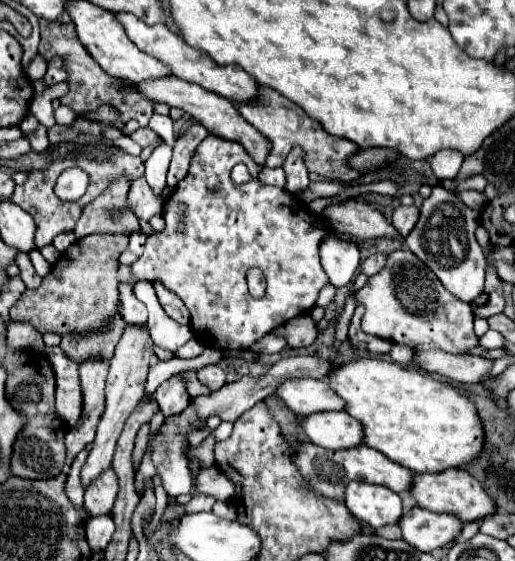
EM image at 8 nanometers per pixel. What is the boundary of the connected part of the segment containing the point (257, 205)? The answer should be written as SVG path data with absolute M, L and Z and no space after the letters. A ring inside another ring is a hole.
M208 135L198 145L188 175L164 203L162 217L166 229L146 239L142 257L132 265L136 281L162 283L176 293L190 311L194 337L218 351L246 351L272 329L302 313L310 313L320 289L328 283L320 265L320 243L326 237L342 239L298 195L260 183L260 171L262 165L240 143ZM236 163L244 163L250 171L246 185L236 185L230 179ZM180 205L188 207L184 233L176 231ZM250 267L264 271L268 289L262 299L254 299L248 293L246 271Z

